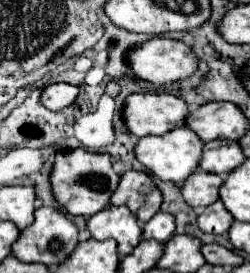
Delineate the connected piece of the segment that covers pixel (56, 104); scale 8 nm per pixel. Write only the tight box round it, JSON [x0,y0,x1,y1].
[41,83,79,111]

